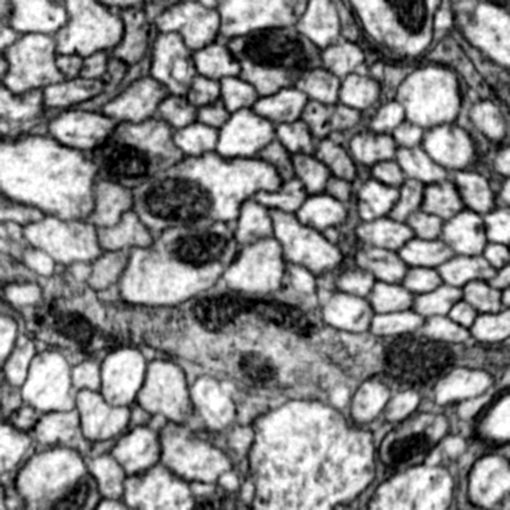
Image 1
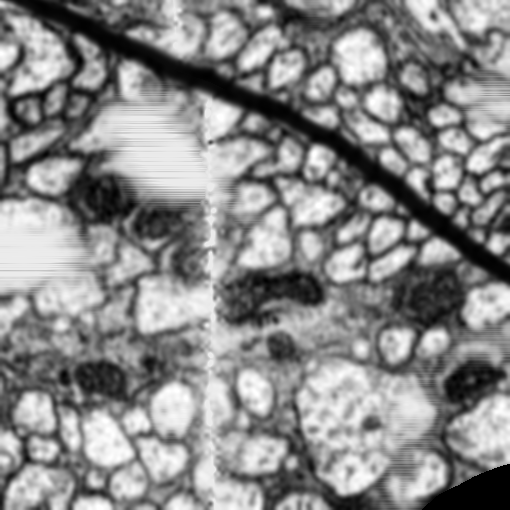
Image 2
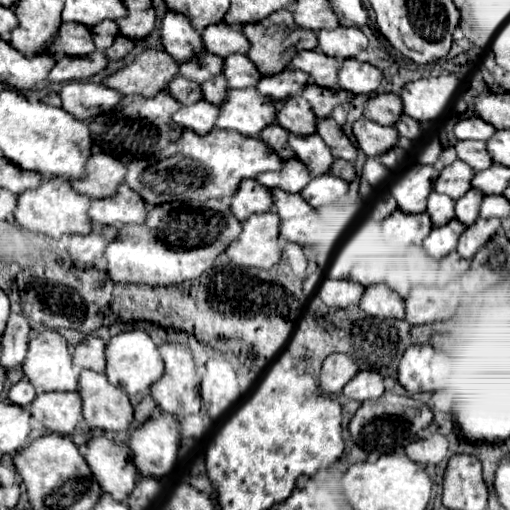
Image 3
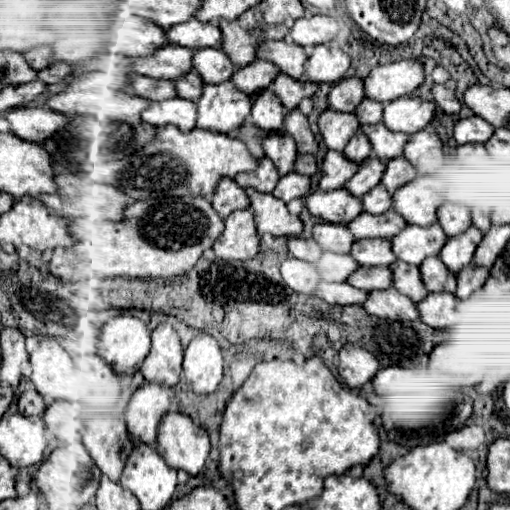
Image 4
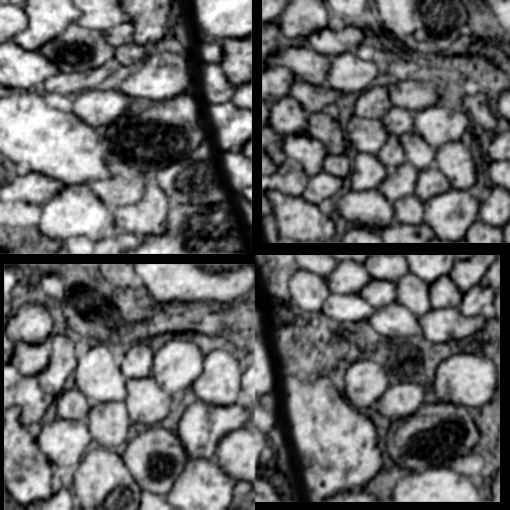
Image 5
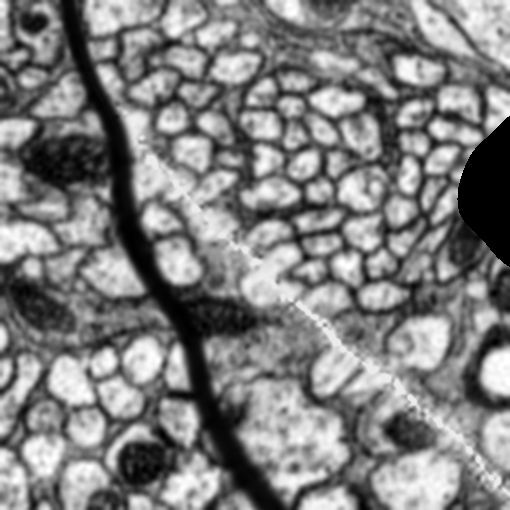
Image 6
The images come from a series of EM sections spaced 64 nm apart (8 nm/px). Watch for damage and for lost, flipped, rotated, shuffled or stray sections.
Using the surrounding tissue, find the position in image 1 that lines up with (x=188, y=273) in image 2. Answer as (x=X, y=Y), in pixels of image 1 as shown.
(x=169, y=259)

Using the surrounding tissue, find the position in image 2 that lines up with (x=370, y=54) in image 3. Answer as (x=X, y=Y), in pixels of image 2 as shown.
(x=284, y=39)

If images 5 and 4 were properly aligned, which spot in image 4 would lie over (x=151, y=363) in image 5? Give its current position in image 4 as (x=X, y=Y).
(x=101, y=337)

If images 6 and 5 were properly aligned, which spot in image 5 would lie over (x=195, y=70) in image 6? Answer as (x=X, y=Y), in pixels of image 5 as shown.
(x=306, y=72)

